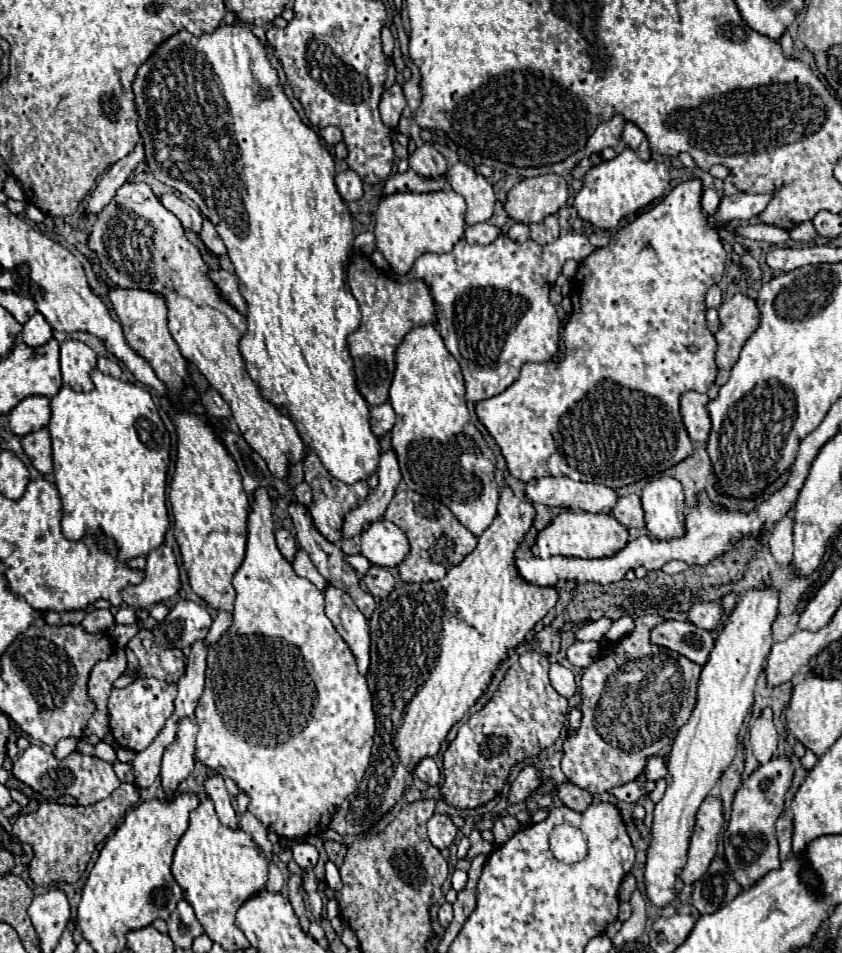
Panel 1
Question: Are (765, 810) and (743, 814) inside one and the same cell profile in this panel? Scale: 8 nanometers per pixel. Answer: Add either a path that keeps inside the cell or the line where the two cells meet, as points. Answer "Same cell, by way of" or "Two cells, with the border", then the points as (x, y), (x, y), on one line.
Same cell, by way of (754, 813)

